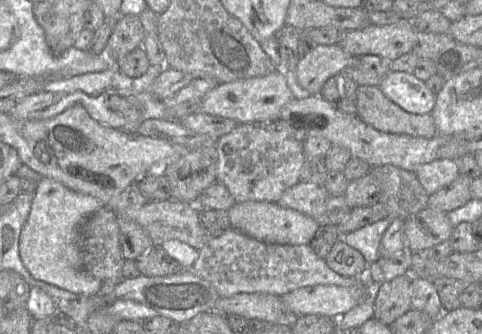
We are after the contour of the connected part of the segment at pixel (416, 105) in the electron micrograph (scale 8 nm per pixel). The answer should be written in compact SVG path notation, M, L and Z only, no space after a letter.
M391 71L378 86L392 102L412 114L431 113L436 95L413 73Z

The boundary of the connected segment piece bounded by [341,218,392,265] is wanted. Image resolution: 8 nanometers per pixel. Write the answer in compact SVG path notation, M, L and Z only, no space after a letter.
M389 218L381 219L353 232L343 234L341 239L358 250L369 265L381 257L381 239L391 223L392 220Z

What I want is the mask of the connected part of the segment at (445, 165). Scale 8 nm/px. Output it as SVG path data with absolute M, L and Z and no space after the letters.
M453 159L434 160L416 170L416 176L429 196L452 183L459 175L457 161Z

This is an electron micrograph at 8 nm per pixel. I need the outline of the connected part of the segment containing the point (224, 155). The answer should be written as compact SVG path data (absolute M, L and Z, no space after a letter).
M292 120L238 124L217 140L217 181L227 187L236 203L277 203L284 191L300 181L300 171L306 161L305 139L304 124Z

